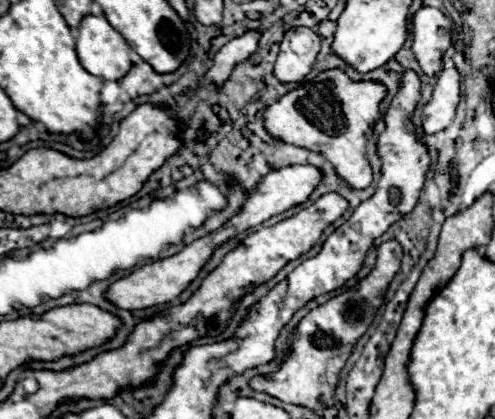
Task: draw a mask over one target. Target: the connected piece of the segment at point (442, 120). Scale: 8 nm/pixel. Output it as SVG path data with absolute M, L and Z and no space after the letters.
M455 68L441 72L433 88L431 100L423 106L421 128L425 134L435 134L439 130L445 130L453 122L455 108L459 104L459 92L461 92L459 82L461 78Z

